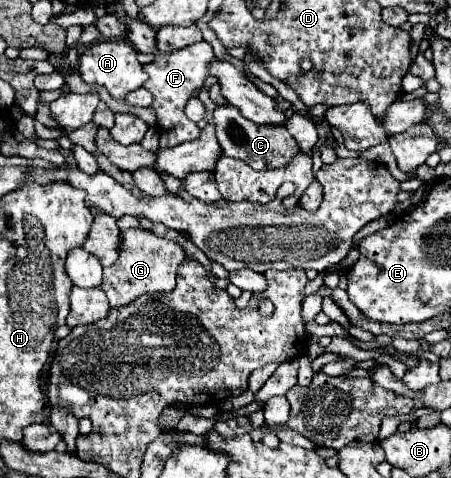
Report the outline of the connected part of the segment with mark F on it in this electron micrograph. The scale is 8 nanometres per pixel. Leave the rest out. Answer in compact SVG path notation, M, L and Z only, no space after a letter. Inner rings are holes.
M201 41L197 45L173 51L167 57L157 55L151 63L144 65L143 68L151 68L151 77L145 81L143 87L151 91L155 97L153 109L157 111L157 133L161 135L161 149L171 149L199 137L201 133L199 127L185 117L183 107L189 101L191 93L201 89L205 77L209 75L211 59L213 59L213 47L207 41Z

